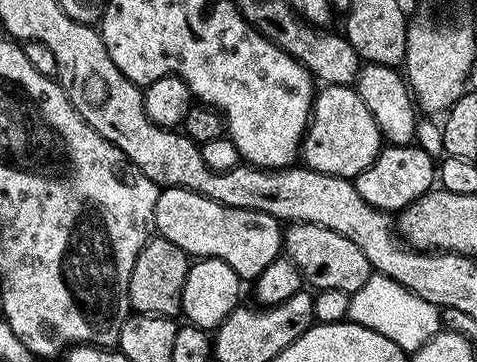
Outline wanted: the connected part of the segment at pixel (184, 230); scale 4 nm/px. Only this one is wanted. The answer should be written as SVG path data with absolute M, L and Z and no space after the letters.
M163 189L160 192L154 228L158 236L169 239L169 243L177 243L177 247L184 249L192 258L216 257L229 263L240 279L254 279L261 275L261 271L265 271L265 267L269 267L269 263L273 263L281 253L281 225L274 217L252 209L234 209L188 189Z

